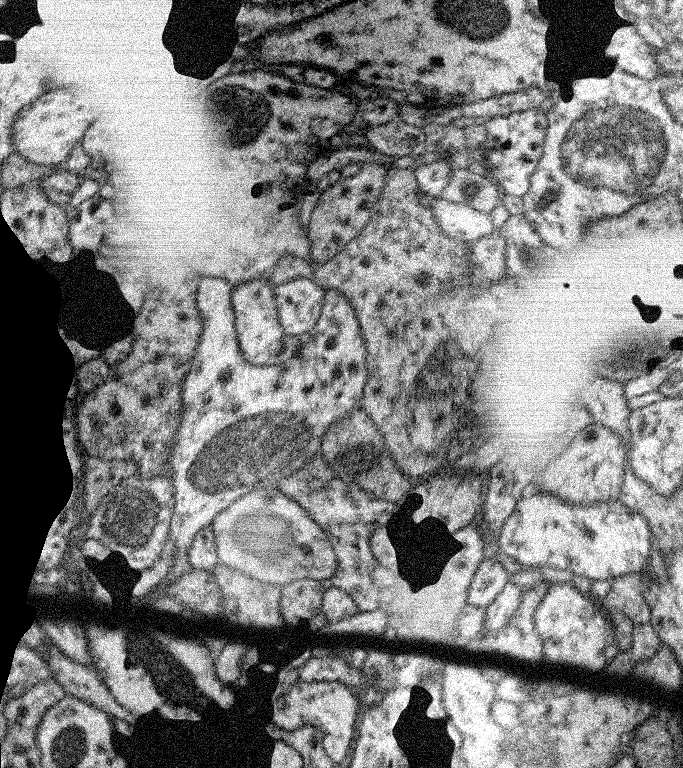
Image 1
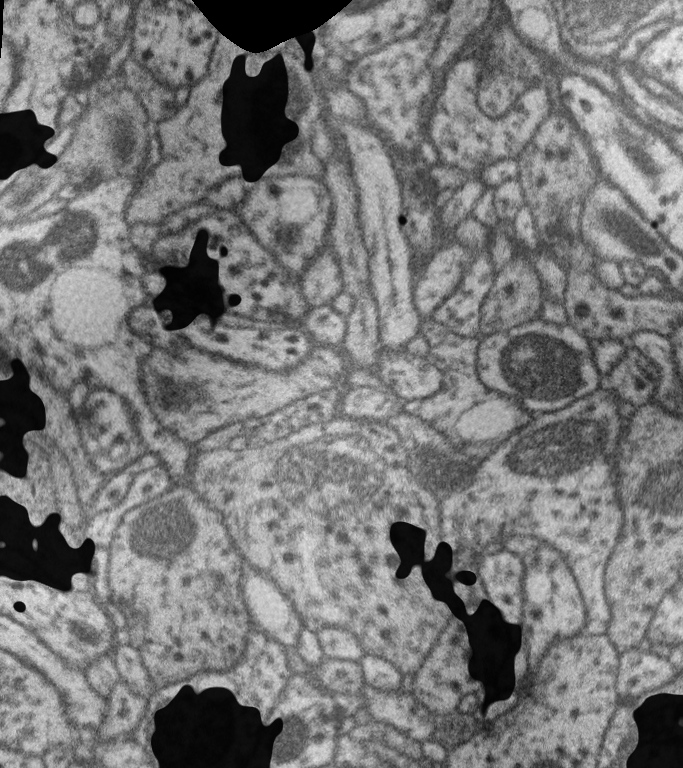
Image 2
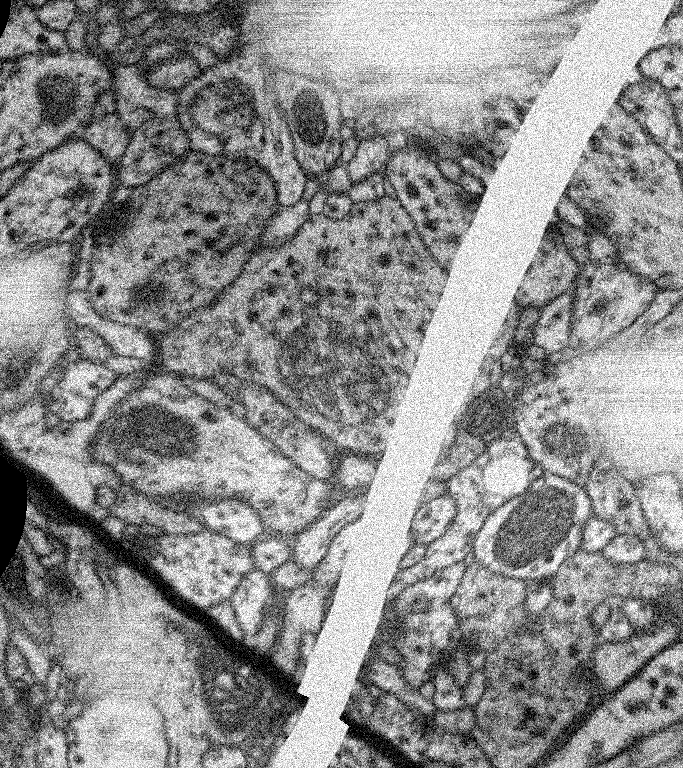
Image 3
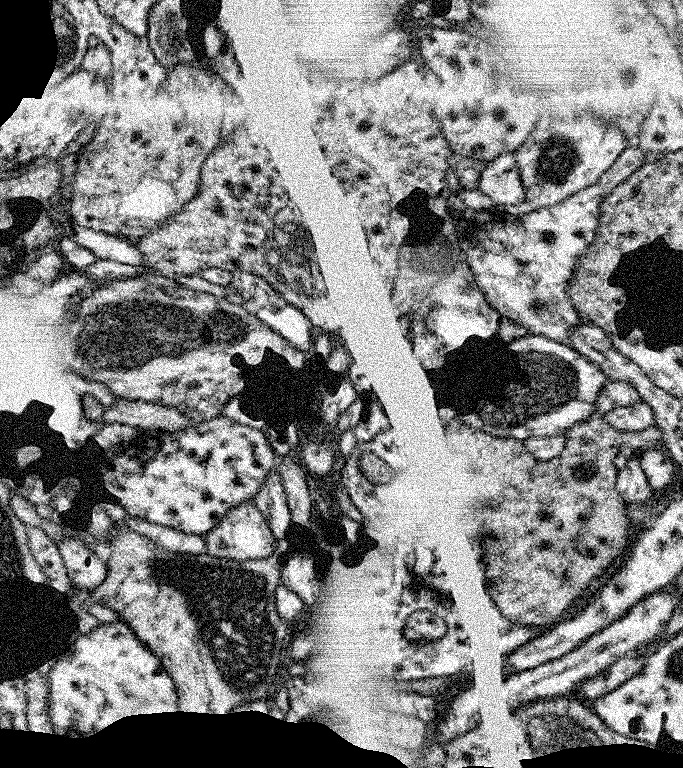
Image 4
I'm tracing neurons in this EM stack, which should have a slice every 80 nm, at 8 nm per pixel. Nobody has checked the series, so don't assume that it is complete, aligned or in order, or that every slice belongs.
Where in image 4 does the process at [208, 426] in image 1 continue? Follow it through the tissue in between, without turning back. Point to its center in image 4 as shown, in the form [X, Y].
[523, 258]

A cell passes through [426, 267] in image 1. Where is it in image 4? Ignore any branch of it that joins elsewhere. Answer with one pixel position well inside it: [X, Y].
[380, 163]

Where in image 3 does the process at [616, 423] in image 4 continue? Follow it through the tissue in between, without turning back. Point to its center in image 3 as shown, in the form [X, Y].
[625, 549]

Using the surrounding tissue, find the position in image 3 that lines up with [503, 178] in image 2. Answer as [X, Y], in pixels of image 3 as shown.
[448, 715]

